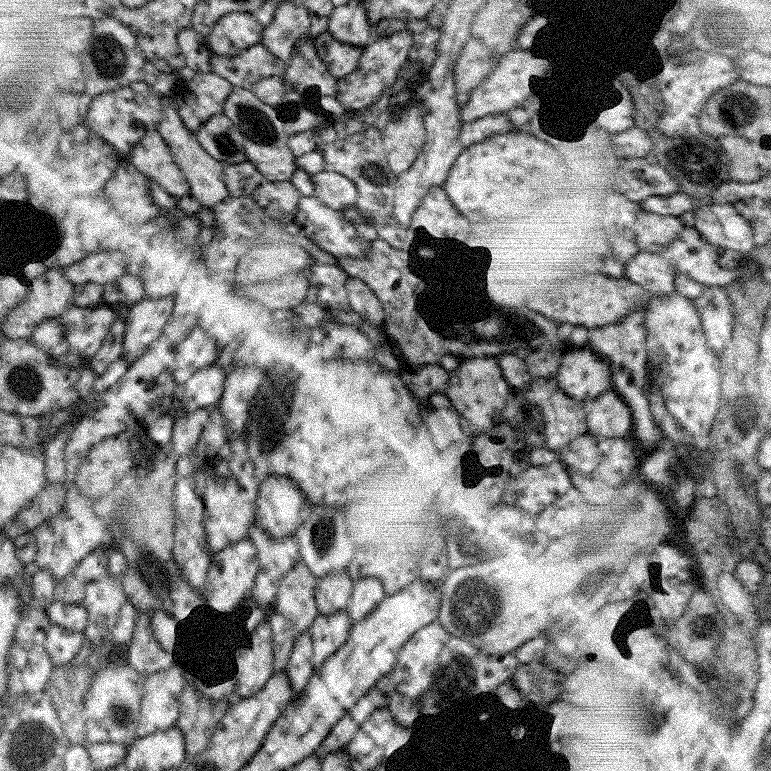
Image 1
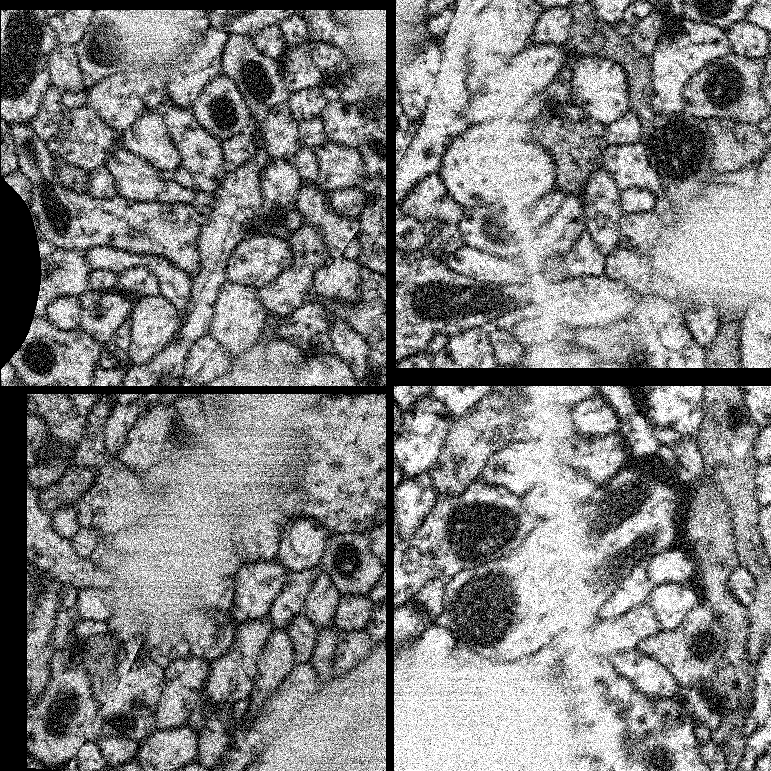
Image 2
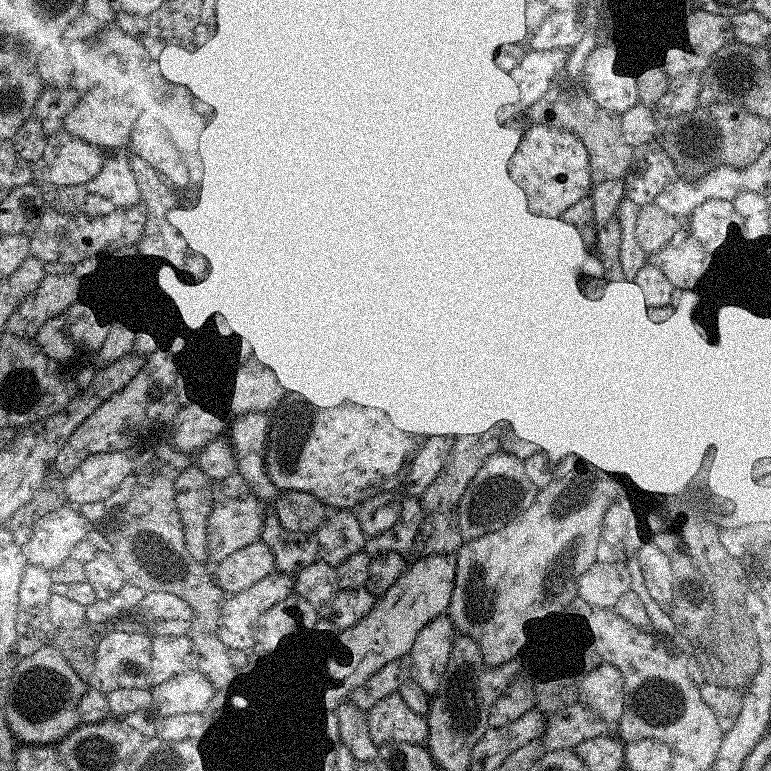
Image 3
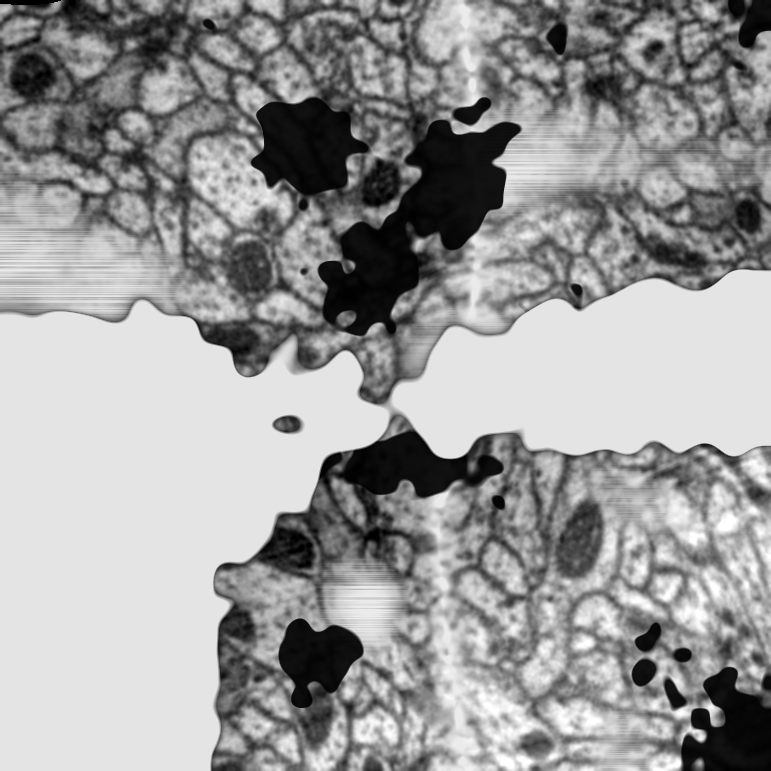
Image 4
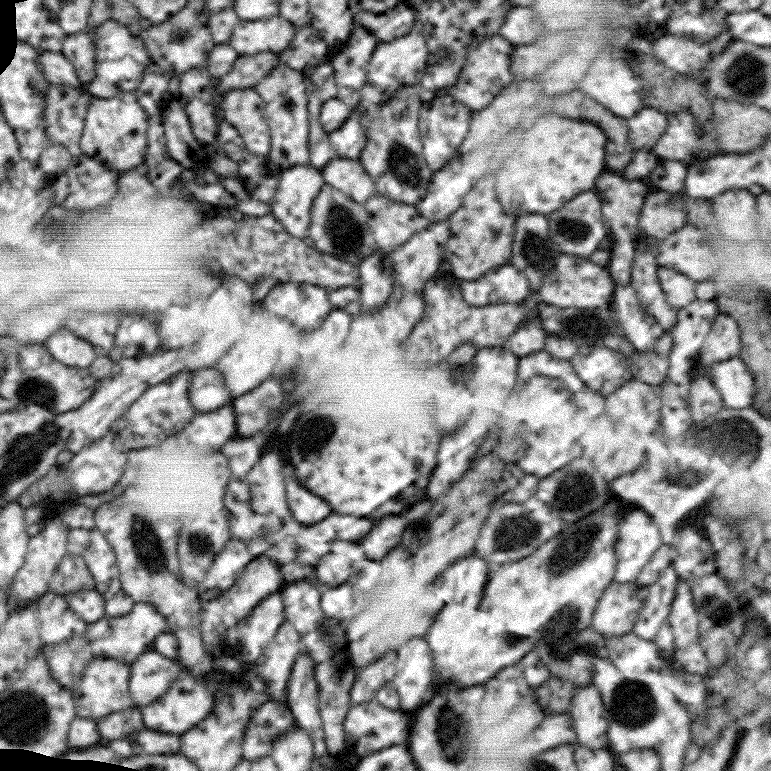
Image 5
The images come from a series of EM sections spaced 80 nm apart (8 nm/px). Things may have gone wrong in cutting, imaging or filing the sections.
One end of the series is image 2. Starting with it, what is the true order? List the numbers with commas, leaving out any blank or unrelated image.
2, 1, 3, 4, 5

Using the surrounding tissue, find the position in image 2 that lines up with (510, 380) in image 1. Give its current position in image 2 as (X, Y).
(497, 345)

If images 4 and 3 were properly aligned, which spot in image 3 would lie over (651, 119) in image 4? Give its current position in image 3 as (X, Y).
(106, 118)

